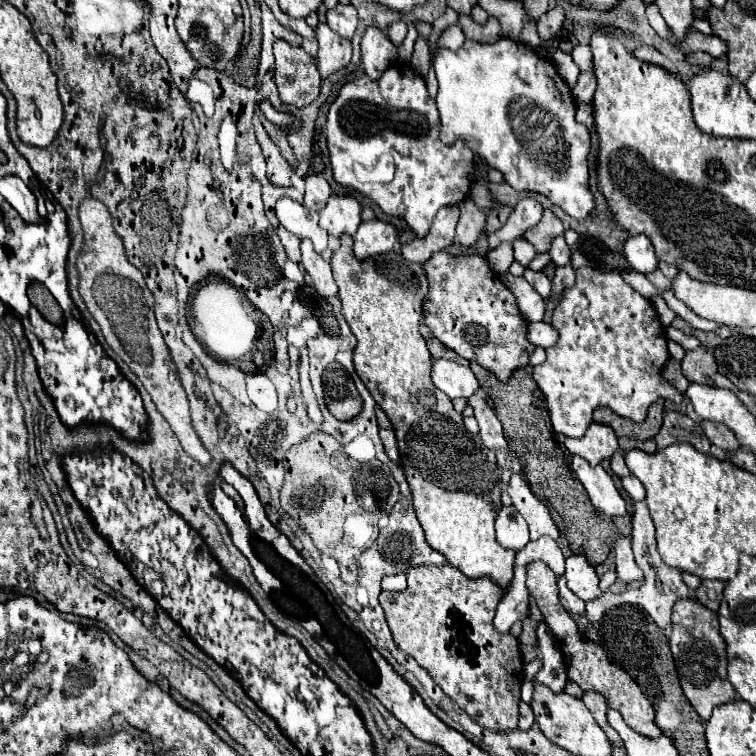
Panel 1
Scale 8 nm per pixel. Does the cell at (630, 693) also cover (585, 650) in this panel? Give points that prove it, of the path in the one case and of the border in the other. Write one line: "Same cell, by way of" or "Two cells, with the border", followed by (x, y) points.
Same cell, by way of (595, 663)

